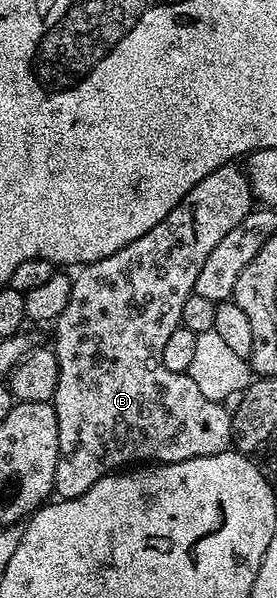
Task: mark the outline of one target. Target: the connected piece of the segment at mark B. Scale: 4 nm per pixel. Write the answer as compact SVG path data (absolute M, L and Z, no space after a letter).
M232 163L217 167L217 171L205 175L205 179L201 179L201 183L197 183L197 187L193 187L193 191L189 191L189 195L185 195L185 199L181 199L181 203L177 203L177 207L173 207L173 211L169 211L169 215L165 215L165 219L161 219L161 223L157 223L157 227L145 231L145 235L141 235L141 239L133 239L133 243L121 247L121 251L100 261L95 261L92 265L84 265L76 272L79 274L74 274L69 291L69 303L65 303L65 311L61 311L59 318L53 322L53 329L55 329L53 348L57 355L57 367L59 368L57 391L53 398L53 404L57 411L57 443L59 444L59 458L57 459L53 490L56 498L85 495L85 491L89 491L89 487L93 487L93 483L97 483L108 473L134 466L136 463L168 465L185 459L197 459L225 453L232 448L231 419L233 414L222 406L221 401L207 399L189 373L169 371L169 367L165 367L163 362L163 352L165 351L165 339L169 339L169 335L173 335L173 331L180 329L183 324L181 310L185 308L185 299L189 299L189 295L195 292L197 275L201 275L201 267L205 267L205 259L209 259L209 251L213 251L213 247L217 247L217 243L221 243L221 239L225 239L225 235L229 235L229 231L233 231L233 227L237 227L237 223L241 223L241 219L245 215L249 215L253 208L251 184L246 172L240 166L238 169L237 166L238 164Z

